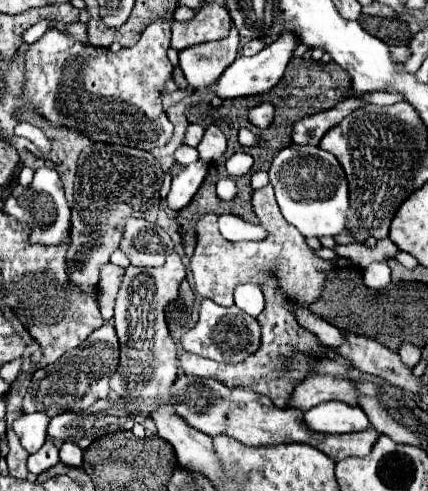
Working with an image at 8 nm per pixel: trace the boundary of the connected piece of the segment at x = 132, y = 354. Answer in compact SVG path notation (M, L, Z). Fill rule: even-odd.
M177 252L169 254L165 266L161 268L137 268L137 266L127 268L125 280L123 280L123 286L119 290L117 304L115 304L115 330L117 330L117 338L121 346L121 358L119 358L119 368L115 370L113 378L109 380L111 390L117 392L121 398L123 396L127 396L129 400L135 400L135 396L167 398L171 394L171 386L177 376L177 346L165 322L165 308L169 302L177 300L179 286L185 280L185 274L187 274L187 268L183 266Z

